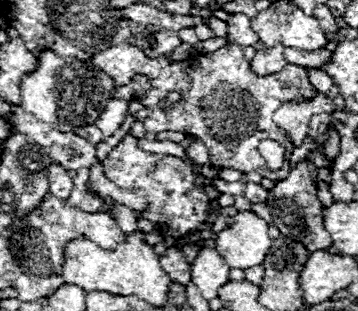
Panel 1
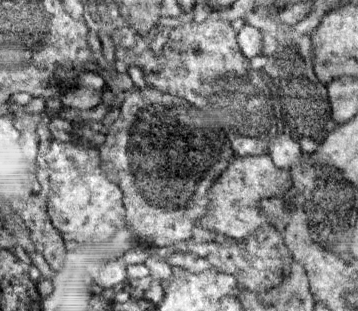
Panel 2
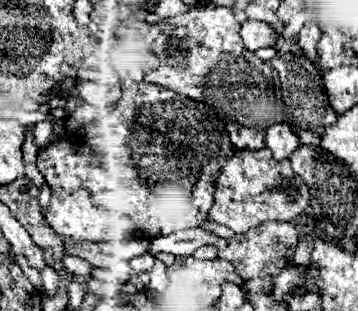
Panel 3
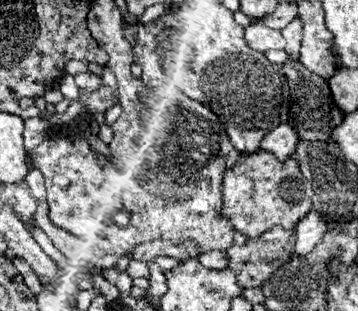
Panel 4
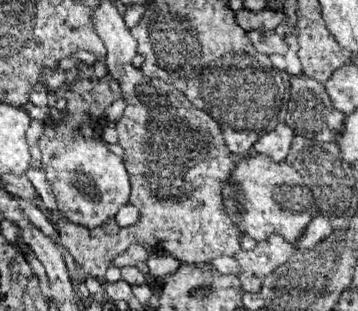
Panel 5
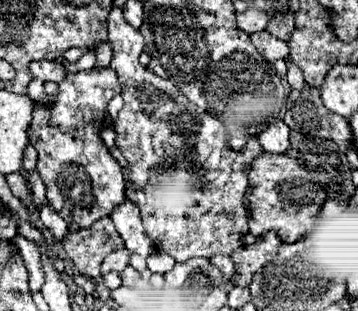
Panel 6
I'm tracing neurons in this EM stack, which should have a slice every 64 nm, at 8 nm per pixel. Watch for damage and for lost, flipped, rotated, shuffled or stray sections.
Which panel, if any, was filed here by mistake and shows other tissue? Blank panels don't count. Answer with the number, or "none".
1

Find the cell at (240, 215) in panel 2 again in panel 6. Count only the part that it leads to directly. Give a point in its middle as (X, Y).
(281, 196)

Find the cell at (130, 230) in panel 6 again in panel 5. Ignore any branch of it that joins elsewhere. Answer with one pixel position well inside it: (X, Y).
(127, 216)

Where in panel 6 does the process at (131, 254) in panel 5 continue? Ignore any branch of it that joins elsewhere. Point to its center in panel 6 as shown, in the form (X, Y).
(118, 261)

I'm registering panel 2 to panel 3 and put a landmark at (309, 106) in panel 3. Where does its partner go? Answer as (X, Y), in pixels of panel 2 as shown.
(312, 113)

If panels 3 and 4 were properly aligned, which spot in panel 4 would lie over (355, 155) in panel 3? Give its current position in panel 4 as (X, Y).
(357, 157)

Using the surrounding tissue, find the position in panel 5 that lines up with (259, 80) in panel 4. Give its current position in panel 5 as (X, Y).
(258, 83)

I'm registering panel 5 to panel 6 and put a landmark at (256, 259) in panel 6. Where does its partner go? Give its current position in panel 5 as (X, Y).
(264, 262)

